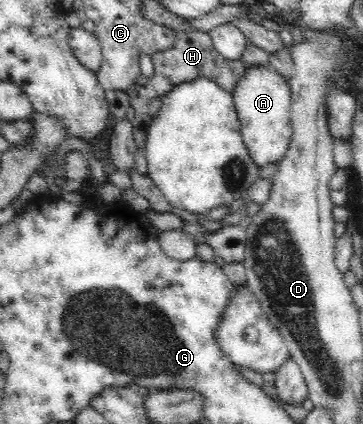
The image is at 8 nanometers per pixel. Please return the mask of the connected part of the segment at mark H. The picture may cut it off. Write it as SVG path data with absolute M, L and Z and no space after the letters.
M189 30L186 32L175 31L175 44L167 50L155 51L152 54L154 64L153 76L147 79L145 86L135 84L129 88L127 95L131 98L131 111L144 110L151 98L163 97L180 83L190 82L197 77L205 77L213 82L227 93L233 92L239 77L245 72L247 66L241 62L241 59L229 60L221 56L215 47L211 36L207 32Z

